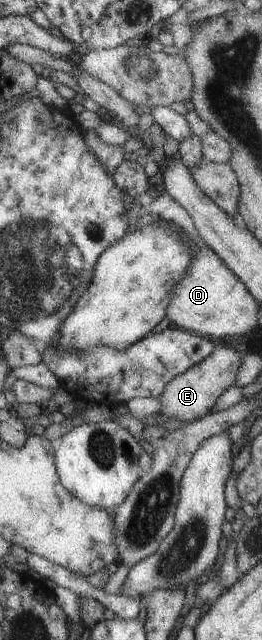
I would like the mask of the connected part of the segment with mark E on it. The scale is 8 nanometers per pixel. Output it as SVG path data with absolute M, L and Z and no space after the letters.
M221 344L215 345L215 349L203 361L178 375L165 387L165 391L159 394L161 401L161 413L165 417L175 417L181 421L196 420L212 411L215 402L231 385L235 384L235 377L244 357L237 350Z

